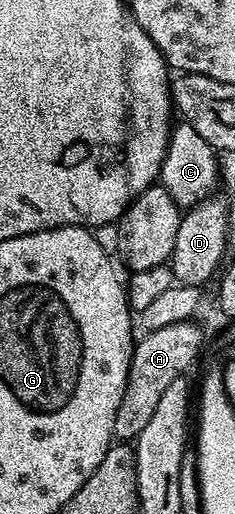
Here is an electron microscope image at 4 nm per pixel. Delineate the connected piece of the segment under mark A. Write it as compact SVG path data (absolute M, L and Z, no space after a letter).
M198 321L168 324L166 328L148 331L145 338L136 341L131 353L130 372L127 377L125 396L117 410L114 420L115 438L121 442L131 442L139 437L142 429L149 424L165 388L173 380L184 377L187 369L199 358L199 349L203 346L203 330Z

